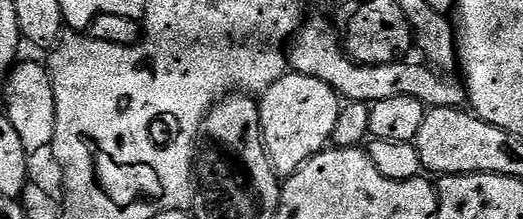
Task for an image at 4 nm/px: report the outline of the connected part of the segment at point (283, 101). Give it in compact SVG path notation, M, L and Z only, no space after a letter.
M286 73L263 92L259 99L263 141L278 176L296 173L309 159L330 146L335 121L343 103L331 85L314 75Z

